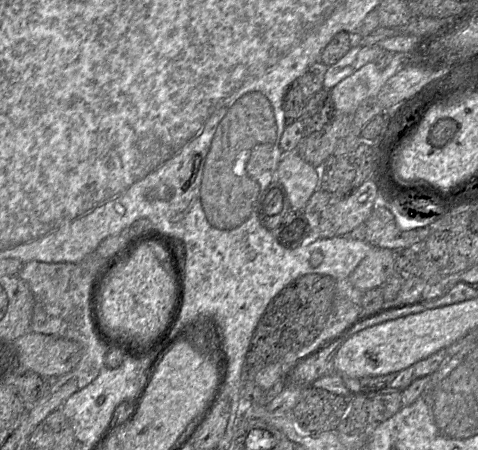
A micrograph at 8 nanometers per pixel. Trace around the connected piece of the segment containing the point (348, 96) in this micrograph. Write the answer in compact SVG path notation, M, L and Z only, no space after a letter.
M353 45L338 62L327 66L323 81L323 89L330 90L336 114L353 115L364 100L377 97L385 83L409 60L410 55L385 51L378 45Z

